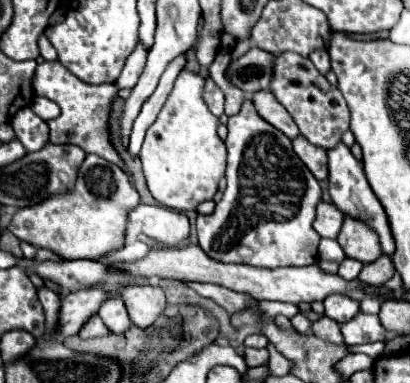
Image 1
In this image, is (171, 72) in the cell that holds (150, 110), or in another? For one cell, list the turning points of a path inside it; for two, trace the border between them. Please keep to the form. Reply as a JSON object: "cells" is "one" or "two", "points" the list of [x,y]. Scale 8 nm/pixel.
{"cells":"one","points":[[161,91]]}

